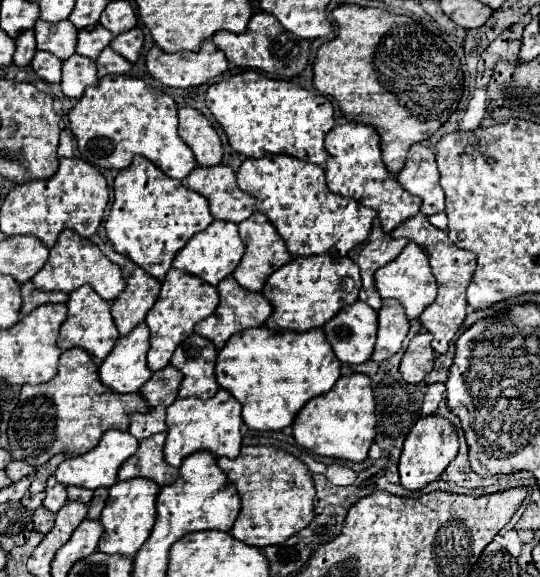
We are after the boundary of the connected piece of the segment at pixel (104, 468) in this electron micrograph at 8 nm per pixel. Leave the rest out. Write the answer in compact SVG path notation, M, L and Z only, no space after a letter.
M119 430L105 432L95 450L91 450L87 454L81 454L81 456L75 456L75 458L65 460L63 464L59 464L59 468L55 470L55 478L63 486L79 486L79 488L89 488L89 490L95 490L99 486L109 488L109 486L113 486L117 482L117 470L119 470L119 466L129 456L135 454L137 444L139 442L129 432L119 432Z

